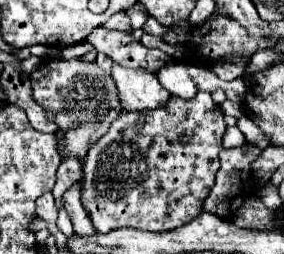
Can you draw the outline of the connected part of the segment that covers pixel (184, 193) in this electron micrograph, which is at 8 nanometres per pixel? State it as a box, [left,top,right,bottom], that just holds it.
[81,92,225,234]

